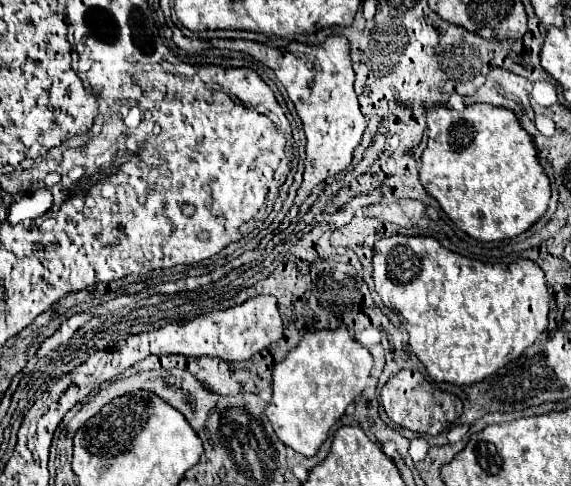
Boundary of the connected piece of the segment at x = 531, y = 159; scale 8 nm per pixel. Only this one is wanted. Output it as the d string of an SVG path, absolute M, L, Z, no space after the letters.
M473 103L463 111L447 107L431 107L427 111L429 141L421 155L419 181L449 219L479 241L501 241L527 231L545 211L551 197L549 179L537 161L537 151L529 133L521 127L515 113L491 103Z

